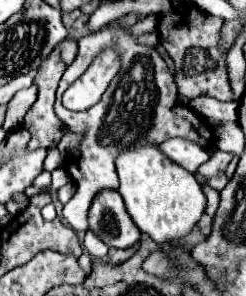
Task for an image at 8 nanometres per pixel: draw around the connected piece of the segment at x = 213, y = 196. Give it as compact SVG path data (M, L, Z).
M204 186L204 194L208 198L208 206L206 206L206 214L208 216L214 216L216 210L218 210L218 204L220 204L220 192L214 190L214 188L208 188Z

